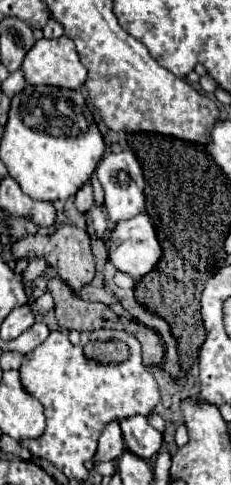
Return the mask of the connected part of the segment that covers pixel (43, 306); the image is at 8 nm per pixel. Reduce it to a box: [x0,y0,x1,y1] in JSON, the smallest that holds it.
[32,291,54,313]

